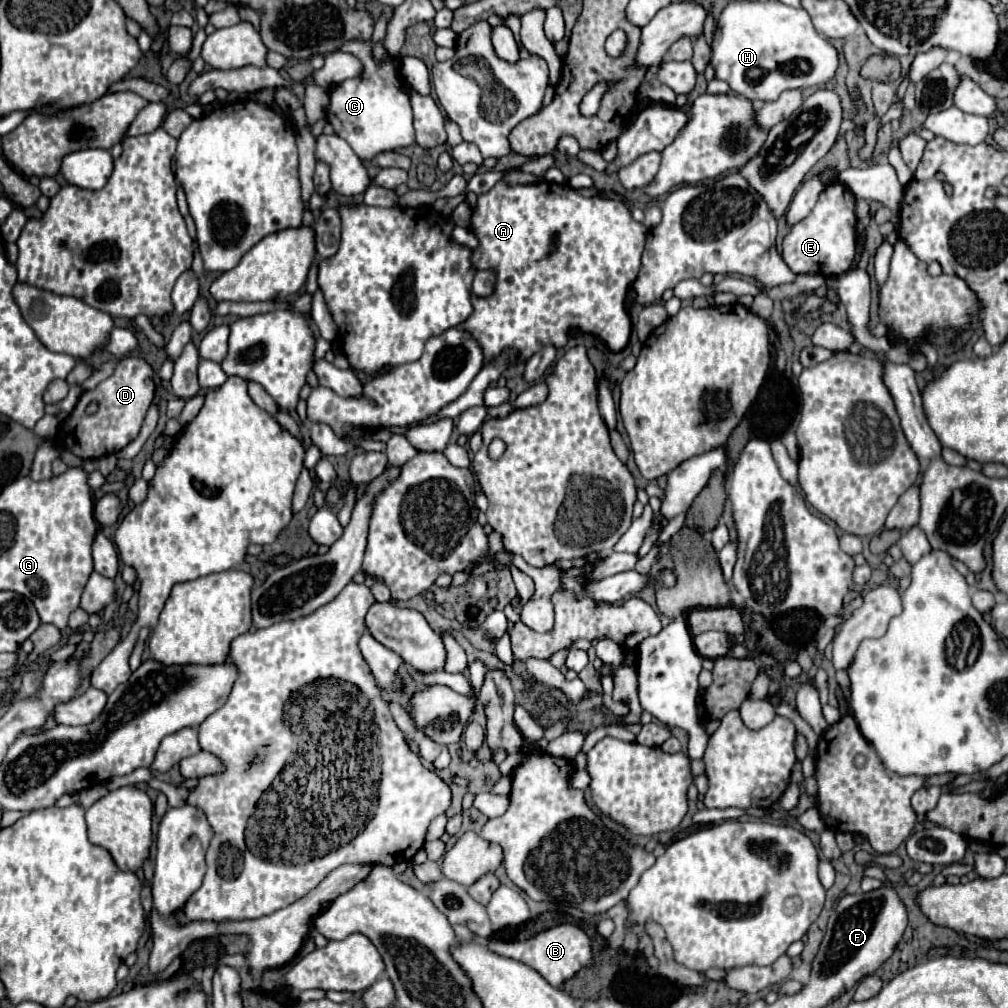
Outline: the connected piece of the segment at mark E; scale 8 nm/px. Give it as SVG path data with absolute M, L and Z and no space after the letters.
M835 182L827 186L813 212L795 224L783 240L783 260L795 274L821 274L821 276L839 276L853 268L853 260L857 254L855 246L855 196L843 184Z

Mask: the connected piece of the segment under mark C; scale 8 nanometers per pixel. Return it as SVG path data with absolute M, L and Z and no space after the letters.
M385 6L377 24L373 38L369 42L347 42L341 50L355 54L363 62L363 74L351 80L341 82L337 88L331 92L331 102L327 110L327 120L337 132L339 138L343 138L353 152L361 160L371 160L375 154L387 152L387 150L399 150L407 148L415 142L415 132L413 132L413 110L407 98L407 86L403 84L395 64L391 60L387 62L375 62L371 58L371 48L375 42L385 38L387 30L387 18L391 18L393 6Z

